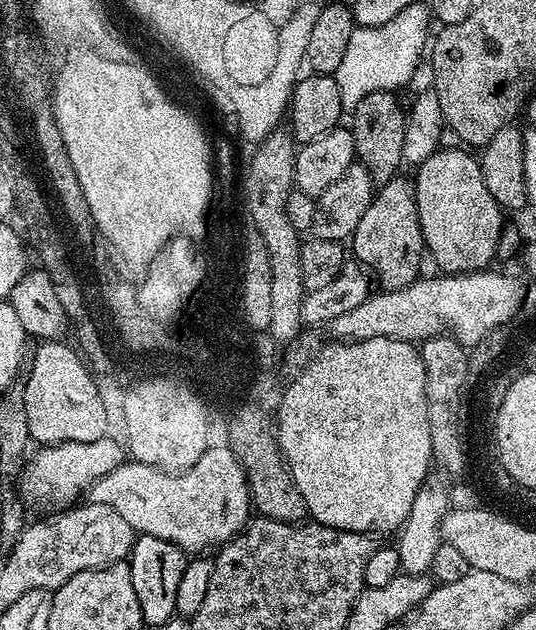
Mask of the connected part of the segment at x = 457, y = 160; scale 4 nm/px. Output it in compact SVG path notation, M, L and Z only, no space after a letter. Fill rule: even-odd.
M439 148L430 158L417 166L418 174L412 177L414 183L414 194L420 223L422 224L422 234L426 240L426 249L434 256L434 261L439 265L443 274L447 273L476 273L487 268L486 265L498 256L498 240L502 234L504 224L504 211L492 199L488 192L488 187L484 187L484 175L479 158L474 157L473 152L465 148L458 149Z

